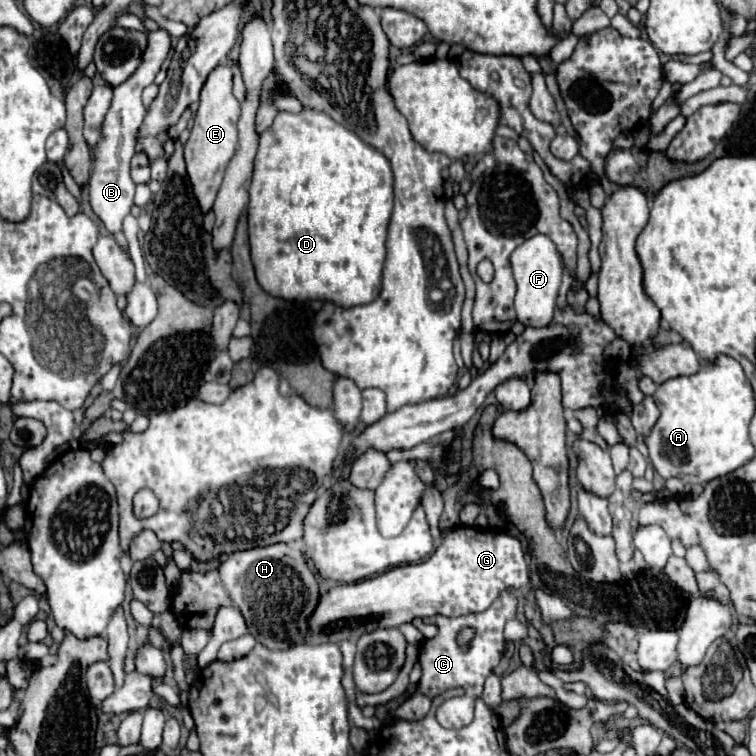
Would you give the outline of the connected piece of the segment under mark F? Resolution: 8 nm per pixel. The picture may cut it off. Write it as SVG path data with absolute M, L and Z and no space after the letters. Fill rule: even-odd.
M537 234L515 248L515 252L511 254L511 264L513 264L513 274L517 280L517 294L515 294L517 320L523 326L535 326L535 328L547 326L553 320L555 298L563 278L563 266L555 250L555 244L551 242L551 238Z

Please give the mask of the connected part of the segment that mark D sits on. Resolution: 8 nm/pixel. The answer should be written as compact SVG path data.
M301 110L297 114L293 112L279 112L267 128L259 136L259 148L255 154L253 162L253 182L249 186L249 206L247 206L247 216L249 216L249 242L251 242L251 260L255 266L257 280L261 288L283 300L323 300L323 302L333 302L335 306L343 308L343 282L345 286L353 286L353 306L369 304L373 302L379 292L381 292L381 270L385 262L385 238L387 238L387 224L391 218L391 208L393 208L393 176L391 176L391 166L387 158L359 140L355 132L343 128L341 124L335 124L331 116L325 112L315 112L315 110Z

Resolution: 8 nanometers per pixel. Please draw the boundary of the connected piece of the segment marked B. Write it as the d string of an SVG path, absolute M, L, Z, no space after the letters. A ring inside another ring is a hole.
M159 28L149 34L149 46L143 54L143 64L137 68L137 72L125 80L121 86L113 88L113 98L111 106L105 114L103 126L101 126L101 140L93 148L93 170L91 170L91 180L89 180L89 202L93 206L93 212L101 218L105 228L113 232L115 240L127 248L127 240L121 230L123 218L129 214L133 206L133 196L135 196L135 182L131 180L129 174L129 164L135 154L135 132L139 130L139 124L143 122L145 116L145 106L141 102L141 90L149 84L153 84L155 74L159 72L163 60L167 58L171 48L171 34L165 28Z

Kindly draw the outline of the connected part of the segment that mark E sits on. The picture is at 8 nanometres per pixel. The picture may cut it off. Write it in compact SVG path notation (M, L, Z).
M221 62L211 70L207 76L203 88L201 88L201 100L199 100L199 110L195 114L195 122L191 128L189 142L185 144L185 162L187 162L187 174L193 184L195 198L199 200L199 206L203 212L207 212L215 196L219 192L219 186L223 182L225 168L235 154L239 140L237 140L237 120L241 114L241 104L233 96L233 72L229 62Z

